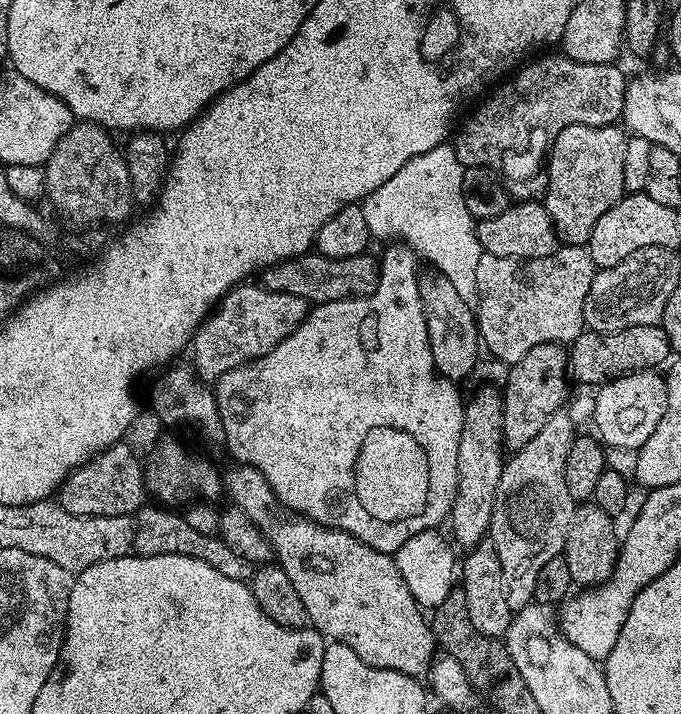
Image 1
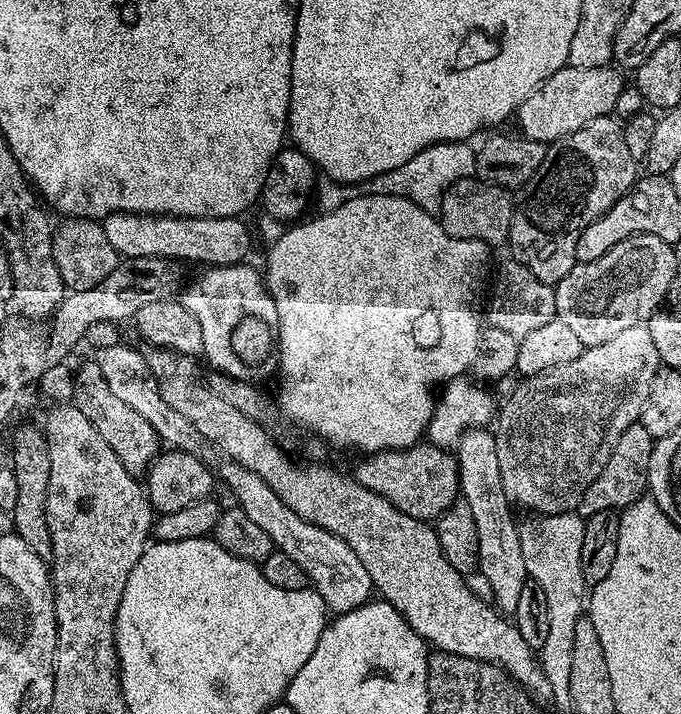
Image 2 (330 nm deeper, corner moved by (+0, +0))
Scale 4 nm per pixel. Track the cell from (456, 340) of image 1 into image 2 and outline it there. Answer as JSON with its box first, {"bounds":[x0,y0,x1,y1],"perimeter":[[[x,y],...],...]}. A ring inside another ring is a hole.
{"bounds":[454,427,529,614],"perimeter":[[[487,427],[467,428],[457,442],[454,455],[460,468],[460,496],[470,506],[470,515],[478,529],[478,572],[486,576],[492,591],[491,603],[501,614],[515,614],[522,586],[529,583],[526,558],[522,558],[522,542],[518,520],[512,517],[513,505],[502,490],[502,469],[498,467],[495,435]]]}

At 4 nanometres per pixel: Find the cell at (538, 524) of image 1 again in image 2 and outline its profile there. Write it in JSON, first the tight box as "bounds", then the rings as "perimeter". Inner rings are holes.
{"bounds":[494,324,661,516],"perimeter":[[[639,324],[638,326],[630,326],[630,330],[622,330],[622,334],[602,342],[602,346],[585,348],[582,354],[578,354],[578,358],[574,358],[574,362],[566,362],[563,366],[554,366],[554,370],[546,370],[537,376],[521,379],[519,381],[521,384],[509,394],[508,401],[502,404],[499,409],[498,423],[494,428],[498,467],[502,469],[502,490],[506,490],[508,503],[517,509],[532,508],[528,510],[535,510],[545,516],[553,516],[563,512],[576,512],[586,494],[586,490],[590,486],[590,482],[594,482],[594,478],[598,478],[598,474],[602,474],[602,466],[606,466],[606,461],[609,460],[618,438],[622,438],[622,433],[631,424],[639,421],[642,410],[650,398],[650,386],[654,386],[654,374],[661,366],[660,355],[654,347],[654,338],[650,338],[648,325]]]}

